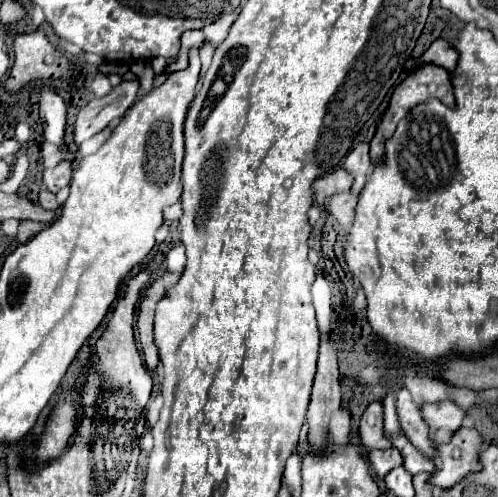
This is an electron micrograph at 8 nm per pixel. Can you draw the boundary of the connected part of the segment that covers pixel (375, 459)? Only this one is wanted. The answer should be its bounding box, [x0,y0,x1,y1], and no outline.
[368,447,402,477]

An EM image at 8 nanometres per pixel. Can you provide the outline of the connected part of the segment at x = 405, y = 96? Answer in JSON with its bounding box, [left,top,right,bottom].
[370,63,456,165]

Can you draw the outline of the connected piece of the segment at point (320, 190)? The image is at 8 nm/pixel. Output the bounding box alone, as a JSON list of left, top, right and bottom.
[312,169,352,197]

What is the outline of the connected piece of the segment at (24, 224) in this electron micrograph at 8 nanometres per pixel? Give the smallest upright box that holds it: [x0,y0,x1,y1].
[18,221,46,243]

